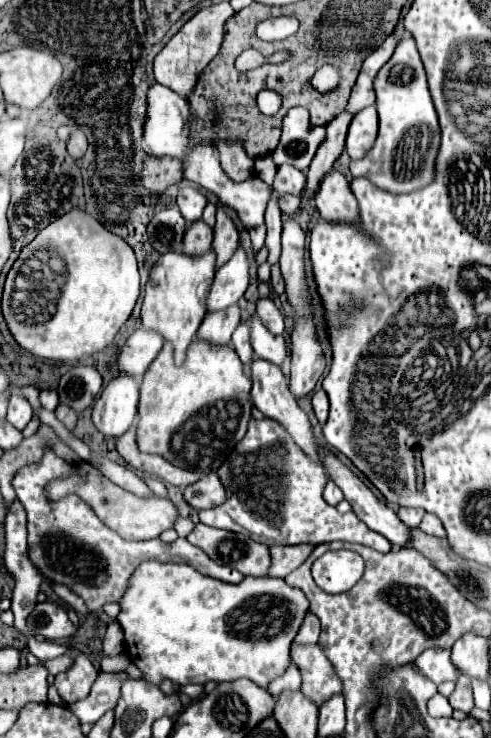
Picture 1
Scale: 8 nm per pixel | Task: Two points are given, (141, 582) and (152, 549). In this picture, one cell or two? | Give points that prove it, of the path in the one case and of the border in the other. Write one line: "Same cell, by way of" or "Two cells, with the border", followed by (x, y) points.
Two cells, with the border (118, 603), (127, 591), (135, 570), (144, 561), (156, 560), (160, 563), (190, 564), (203, 576), (210, 576), (225, 582)

